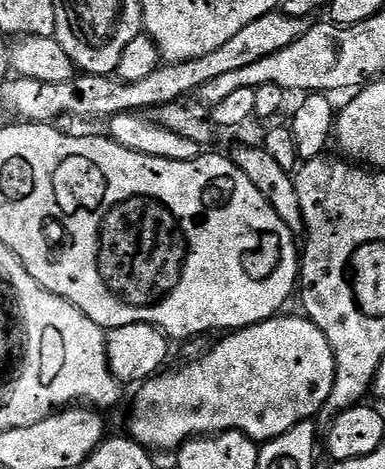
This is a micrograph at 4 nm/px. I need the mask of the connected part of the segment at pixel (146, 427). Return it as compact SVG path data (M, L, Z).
M284 312L277 317L267 318L266 321L259 322L253 326L225 333L221 337L224 339L217 346L210 347L201 358L196 358L193 362L188 362L185 366L178 367L177 370L171 370L171 368L165 369L163 372L149 378L147 382L137 389L140 391L137 392L136 399L132 402L132 419L128 422L127 433L135 442L142 443L153 452L172 449L172 451L175 451L192 438L223 434L225 430L237 430L246 435L246 437L251 438L253 442L263 444L271 441L272 438L280 437L283 433L289 432L290 428L294 428L299 422L315 419L330 396L330 388L334 388L334 380L336 379L334 352L326 340L322 328L318 328L318 324L314 324L311 318L301 316L299 313L297 313L298 315L288 313Z

